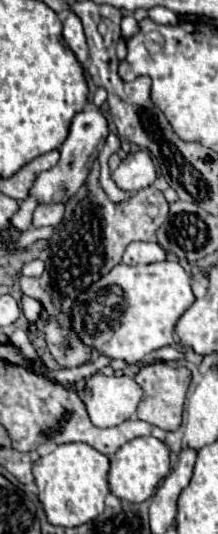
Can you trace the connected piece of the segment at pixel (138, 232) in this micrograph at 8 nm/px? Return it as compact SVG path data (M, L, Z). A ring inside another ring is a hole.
M97 171L97 175L89 175L89 179L87 179L89 195L83 201L79 201L77 213L71 217L71 221L65 223L63 233L51 243L49 259L45 261L45 273L41 277L21 277L19 279L19 287L21 287L23 295L29 295L29 297L37 299L43 305L43 309L47 313L47 323L41 327L41 333L43 333L43 337L47 341L47 349L53 353L55 361L61 367L67 367L67 369L79 367L79 365L91 361L91 349L73 331L73 307L75 307L79 295L85 289L89 289L95 281L99 281L103 275L107 275L115 265L121 263L123 251L129 243L133 243L133 241L153 241L157 229L163 225L163 221L169 215L169 203L165 201L163 193L159 189L155 189L153 185L141 189L139 193L129 197L125 203L115 205L107 199L105 191L99 187L97 177L99 177L99 171Z

